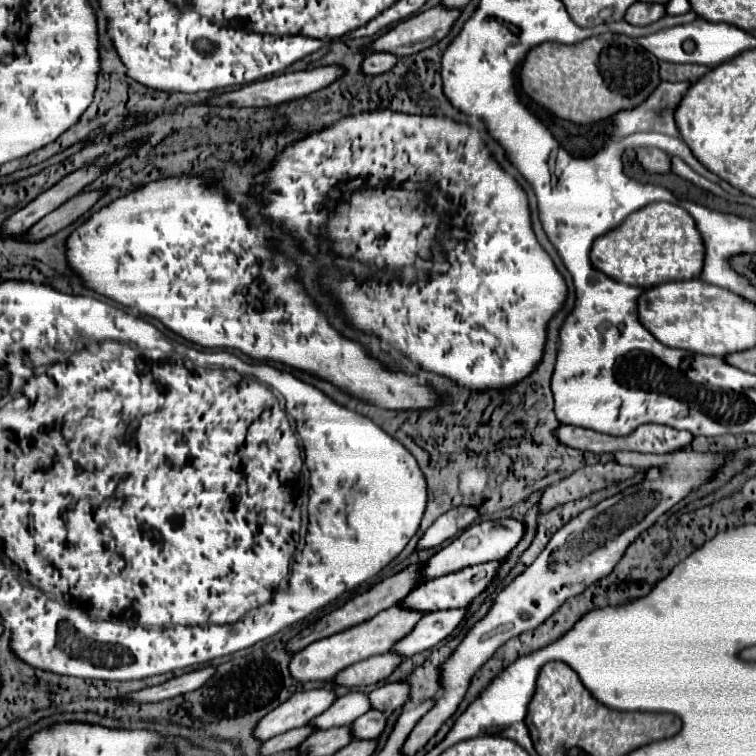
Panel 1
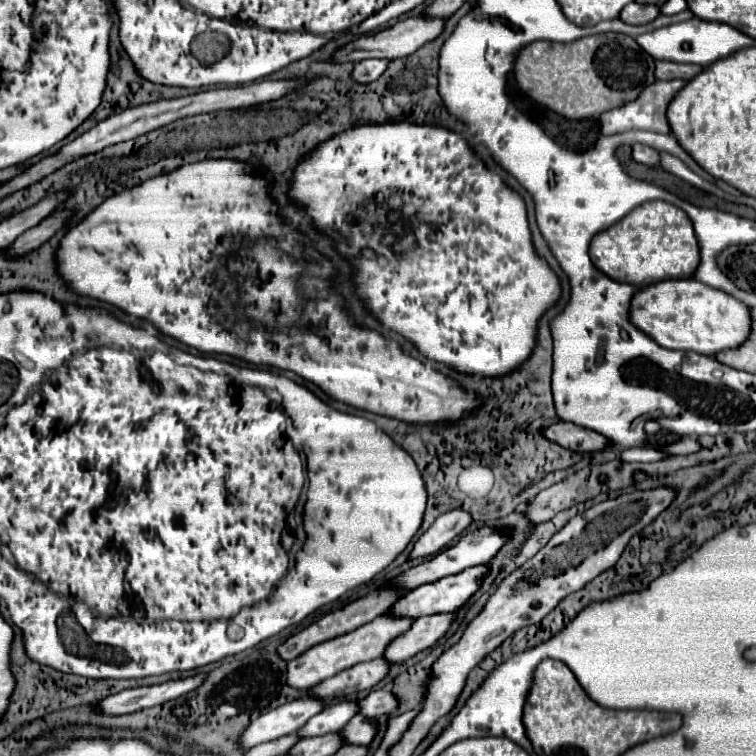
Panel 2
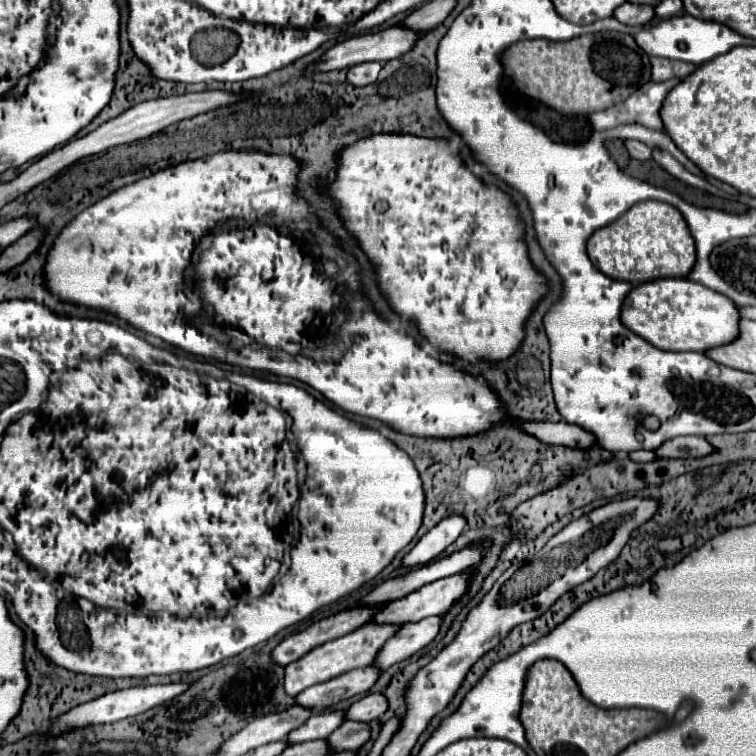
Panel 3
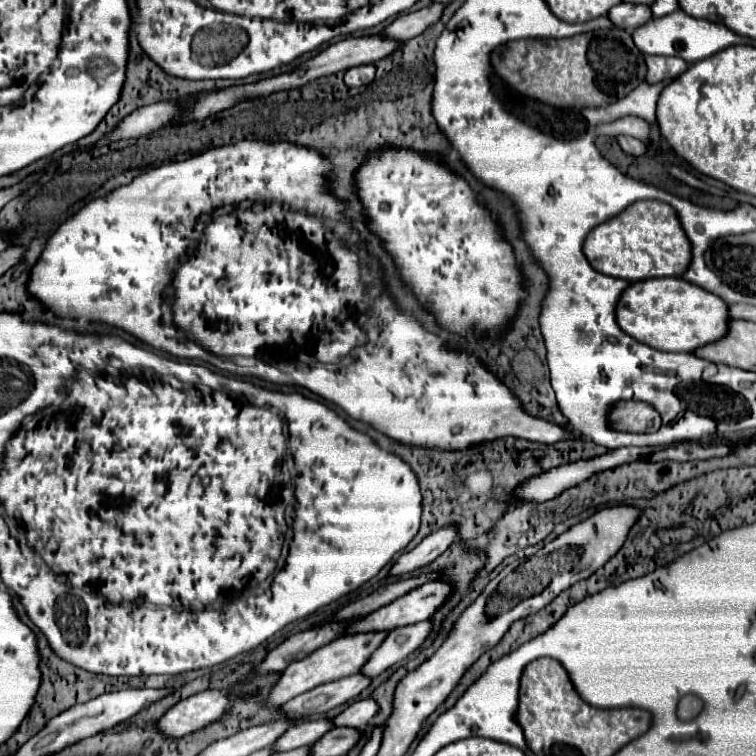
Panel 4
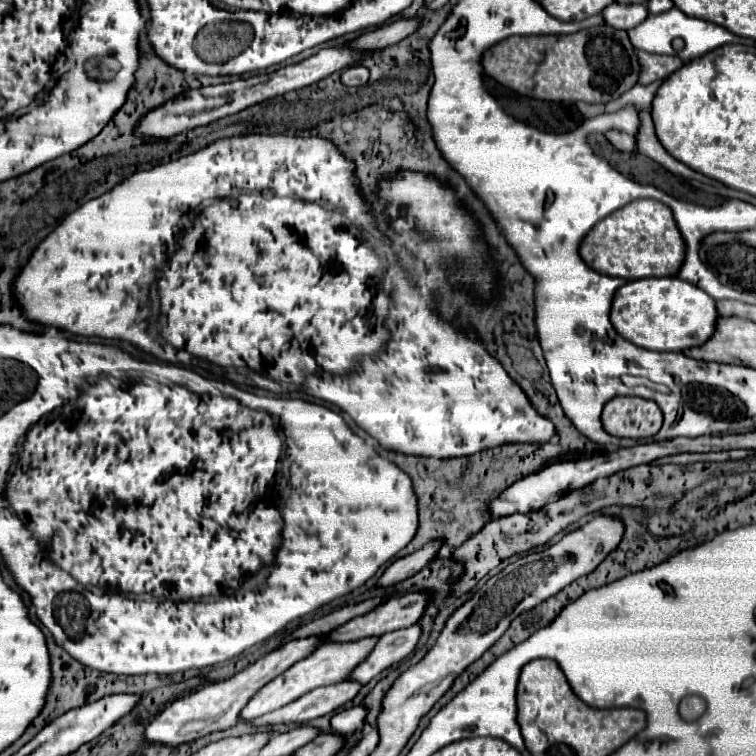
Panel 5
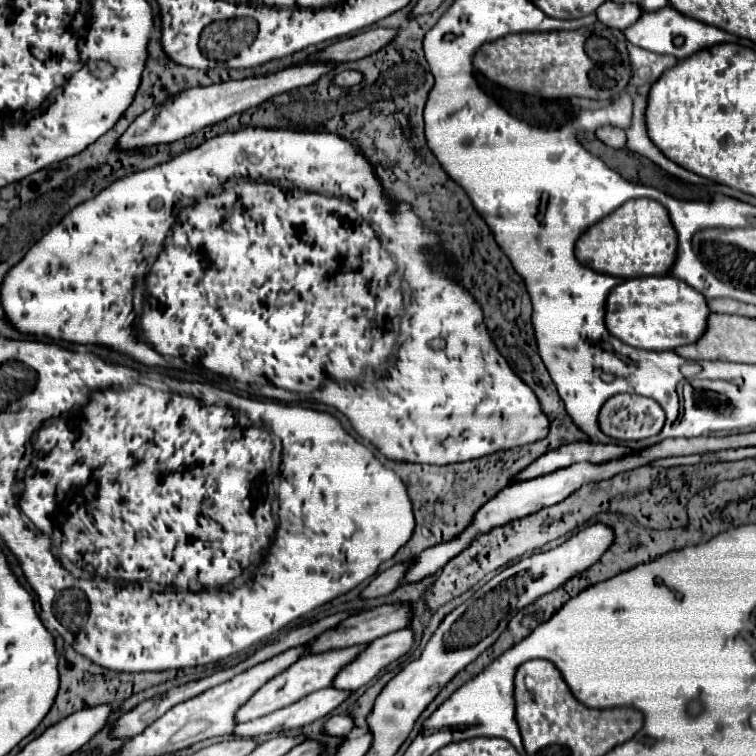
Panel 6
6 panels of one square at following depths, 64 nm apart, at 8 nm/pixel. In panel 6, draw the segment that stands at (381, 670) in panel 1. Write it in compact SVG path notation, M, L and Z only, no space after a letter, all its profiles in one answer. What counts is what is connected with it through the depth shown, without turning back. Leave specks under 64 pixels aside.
M322 688L312 692L310 696L304 696L302 700L294 702L292 706L280 708L272 714L266 714L262 718L238 724L234 734L254 738L270 732L284 732L292 728L302 728L306 724L312 724L318 718L328 716L334 708L338 708L352 692L342 692L340 688Z

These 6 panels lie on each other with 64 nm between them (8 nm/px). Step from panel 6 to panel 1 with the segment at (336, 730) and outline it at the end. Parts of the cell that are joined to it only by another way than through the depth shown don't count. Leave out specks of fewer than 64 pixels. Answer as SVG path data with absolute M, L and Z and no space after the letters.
M404 680L384 684L370 692L372 708L382 710L382 712L394 712L402 704L406 704L408 698L410 698L410 684Z

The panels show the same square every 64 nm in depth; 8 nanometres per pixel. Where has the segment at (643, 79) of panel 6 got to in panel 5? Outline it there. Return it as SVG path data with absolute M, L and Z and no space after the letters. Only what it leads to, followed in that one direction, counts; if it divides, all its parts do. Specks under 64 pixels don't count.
M638 52L640 58L640 84L650 84L650 82L662 82L670 74L674 74L678 68L684 66L684 62L678 56L658 56L658 54L648 54L648 52Z

